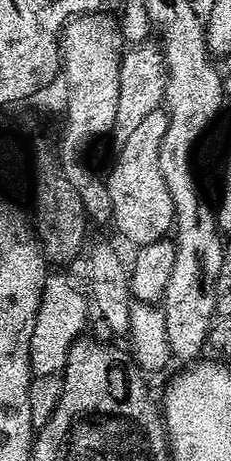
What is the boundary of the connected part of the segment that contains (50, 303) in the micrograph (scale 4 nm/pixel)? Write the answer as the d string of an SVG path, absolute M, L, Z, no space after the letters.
M48 274L45 289L41 293L41 305L37 309L37 321L33 325L33 337L29 341L32 376L59 375L62 372L69 349L84 334L89 299L84 292L83 295L65 276Z

